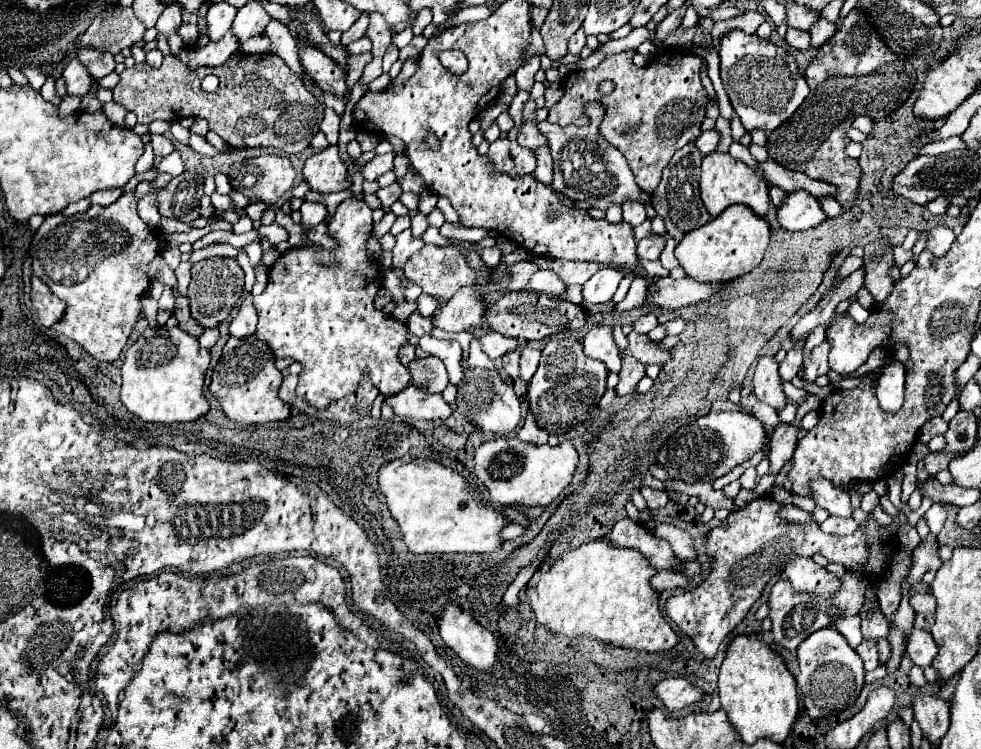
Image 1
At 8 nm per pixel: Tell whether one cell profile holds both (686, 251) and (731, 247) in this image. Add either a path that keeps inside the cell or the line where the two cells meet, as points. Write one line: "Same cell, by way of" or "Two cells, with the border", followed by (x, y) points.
Same cell, by way of (709, 249)

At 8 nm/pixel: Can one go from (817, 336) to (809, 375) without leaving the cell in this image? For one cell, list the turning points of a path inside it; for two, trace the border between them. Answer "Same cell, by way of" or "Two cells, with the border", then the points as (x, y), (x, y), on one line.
Two cells, with the border (804, 360), (809, 357), (815, 347), (818, 347), (827, 339)

